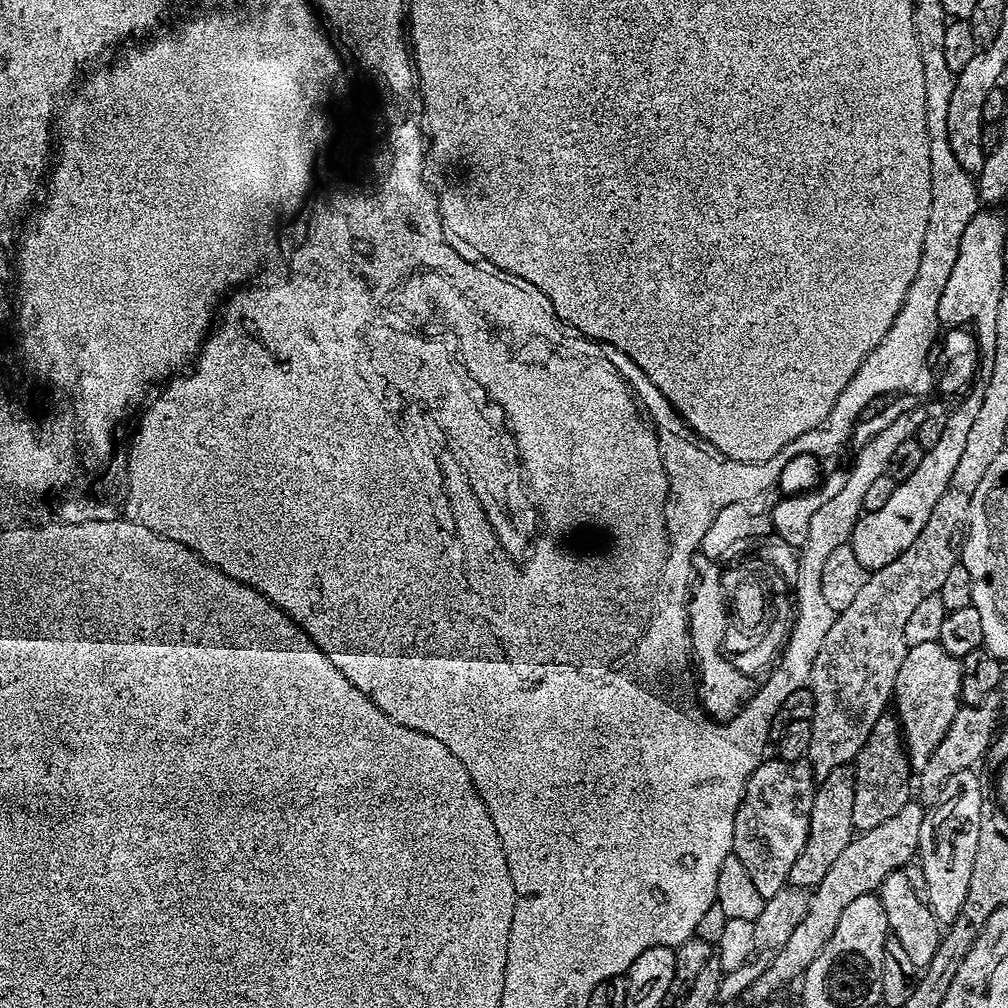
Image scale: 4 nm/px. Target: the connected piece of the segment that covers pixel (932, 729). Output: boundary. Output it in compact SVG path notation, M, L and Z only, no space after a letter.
M939 640L918 642L911 645L902 658L902 667L898 669L898 678L892 691L894 697L894 715L900 721L900 734L904 738L904 747L908 754L908 763L919 770L926 766L930 754L938 746L954 722L954 714L960 709L960 660L946 654Z

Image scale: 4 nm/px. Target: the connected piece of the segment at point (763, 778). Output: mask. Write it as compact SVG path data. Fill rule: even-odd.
M768 758L756 767L744 788L734 818L732 855L742 862L750 882L754 882L758 894L765 898L786 887L790 866L794 866L794 858L798 858L802 846L806 846L816 785L812 765L804 760L786 762Z

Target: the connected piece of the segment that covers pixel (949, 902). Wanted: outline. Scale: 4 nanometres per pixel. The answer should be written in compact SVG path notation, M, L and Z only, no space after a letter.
M983 783L976 785L976 812L964 812L960 816L960 836L928 836L924 840L924 828L919 830L917 857L926 879L927 904L939 923L952 923L965 901L970 884L971 867L974 866L974 853L977 850L978 830L981 829L981 798Z

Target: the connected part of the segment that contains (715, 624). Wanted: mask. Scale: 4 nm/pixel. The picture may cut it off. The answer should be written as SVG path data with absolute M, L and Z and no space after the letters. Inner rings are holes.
M696 588L694 594L696 600L692 600L692 640L696 640L696 652L700 652L700 668L704 668L704 704L708 704L708 716L704 716L704 723L711 723L711 727L724 728L734 724L739 716L743 716L744 712L751 708L751 700L746 696L750 692L750 682L738 676L732 668L728 668L726 662L718 660L718 642L726 623L723 618L723 605L720 604L723 596L708 596L708 588Z

